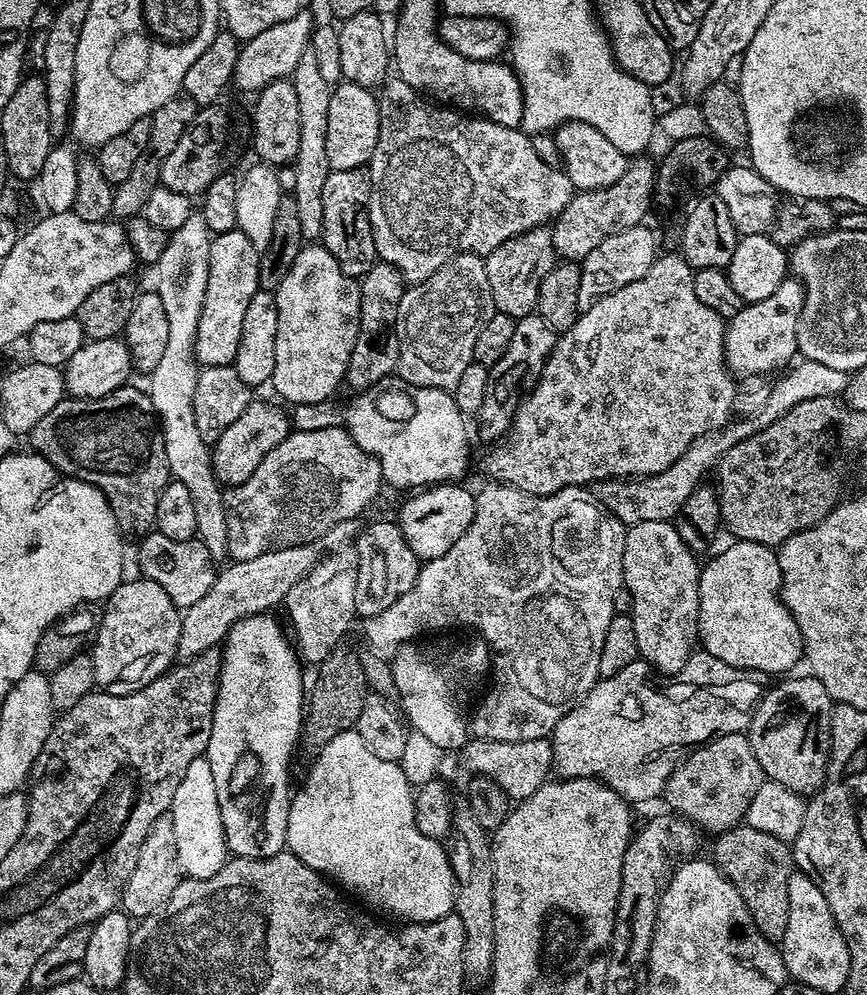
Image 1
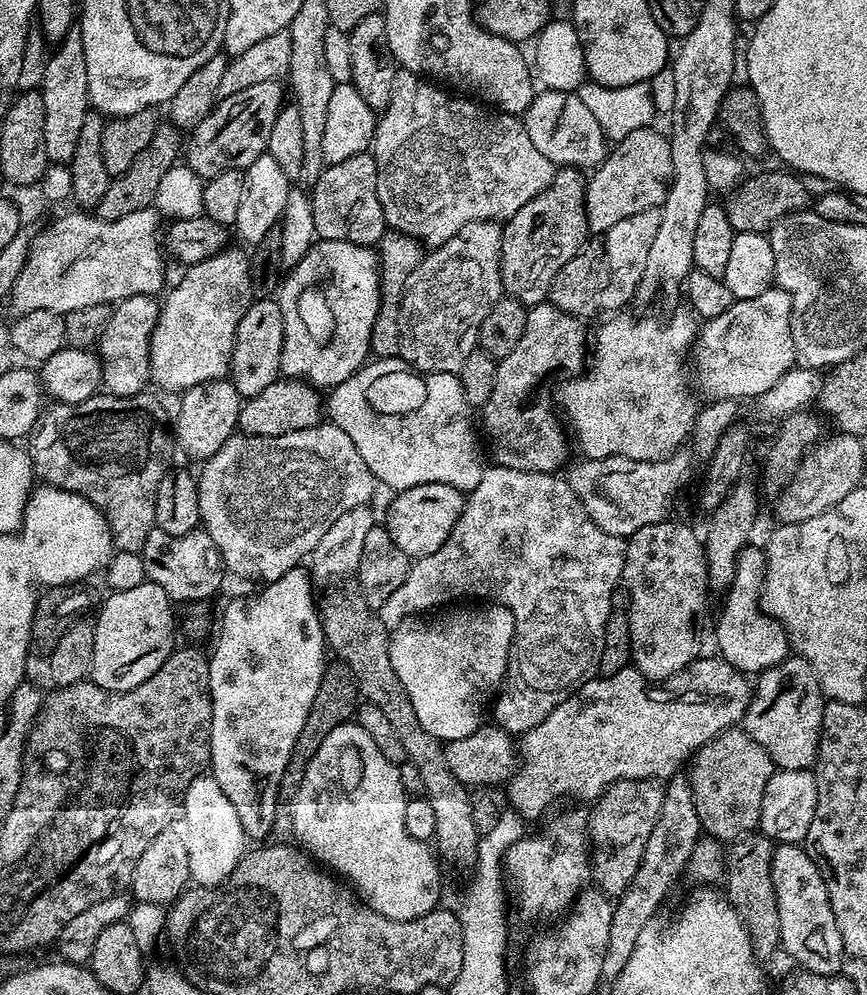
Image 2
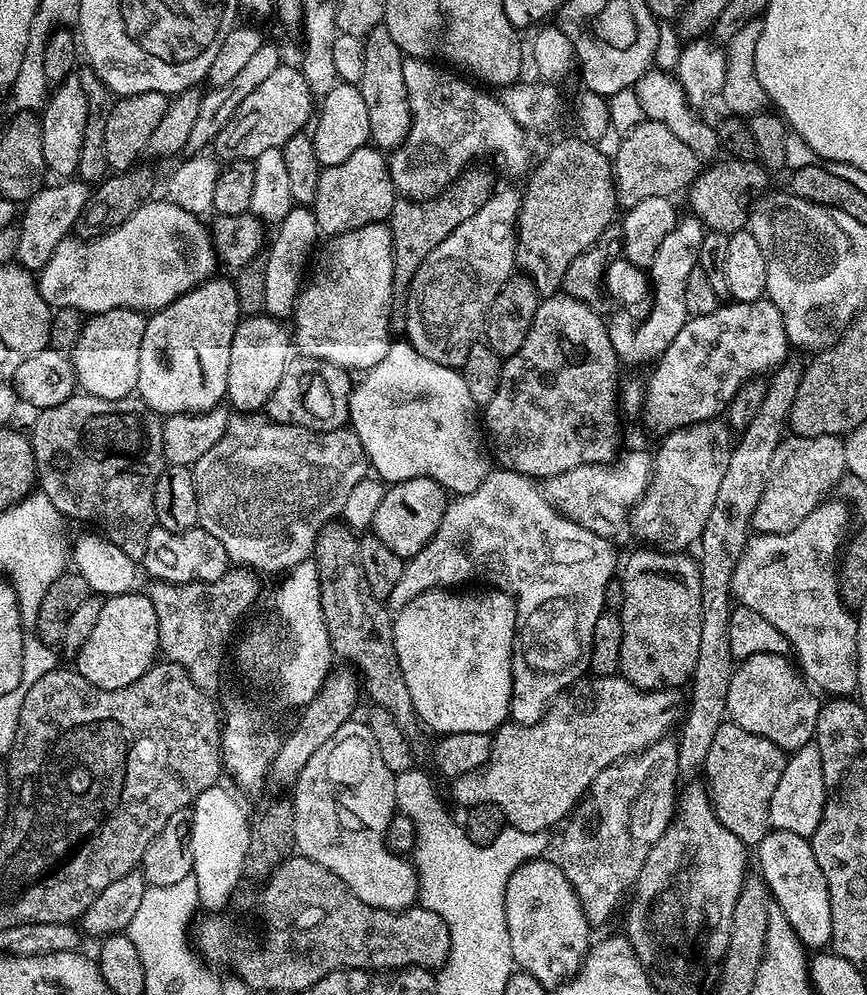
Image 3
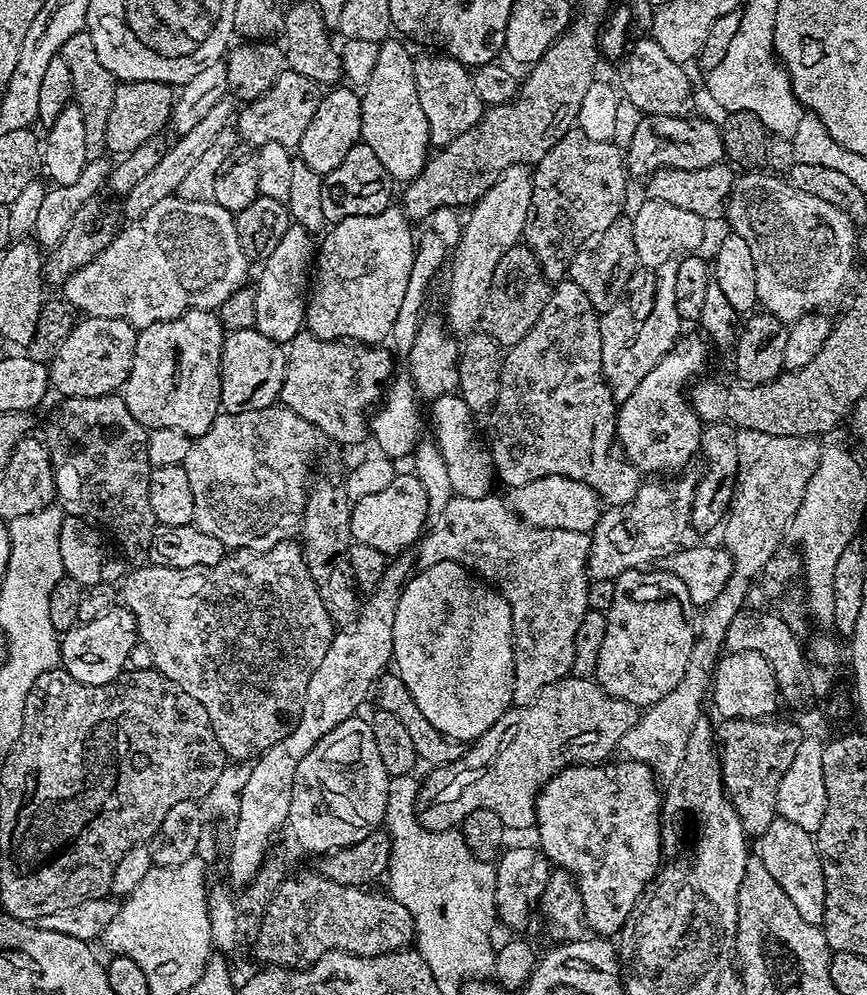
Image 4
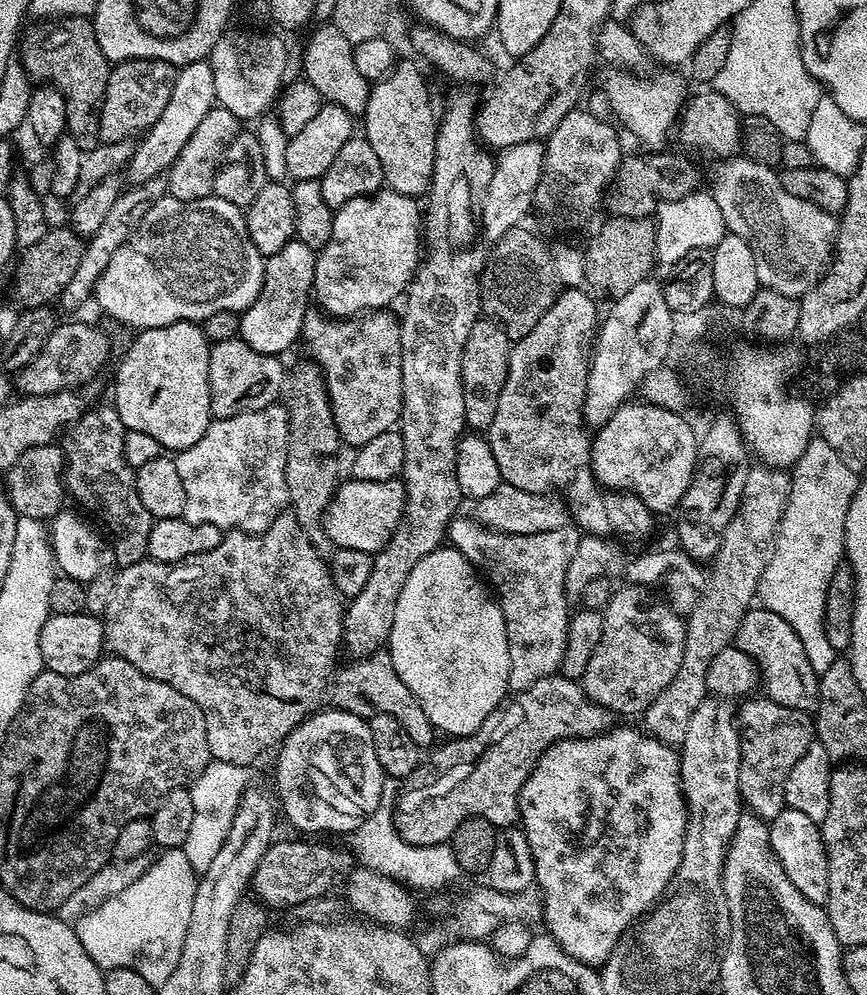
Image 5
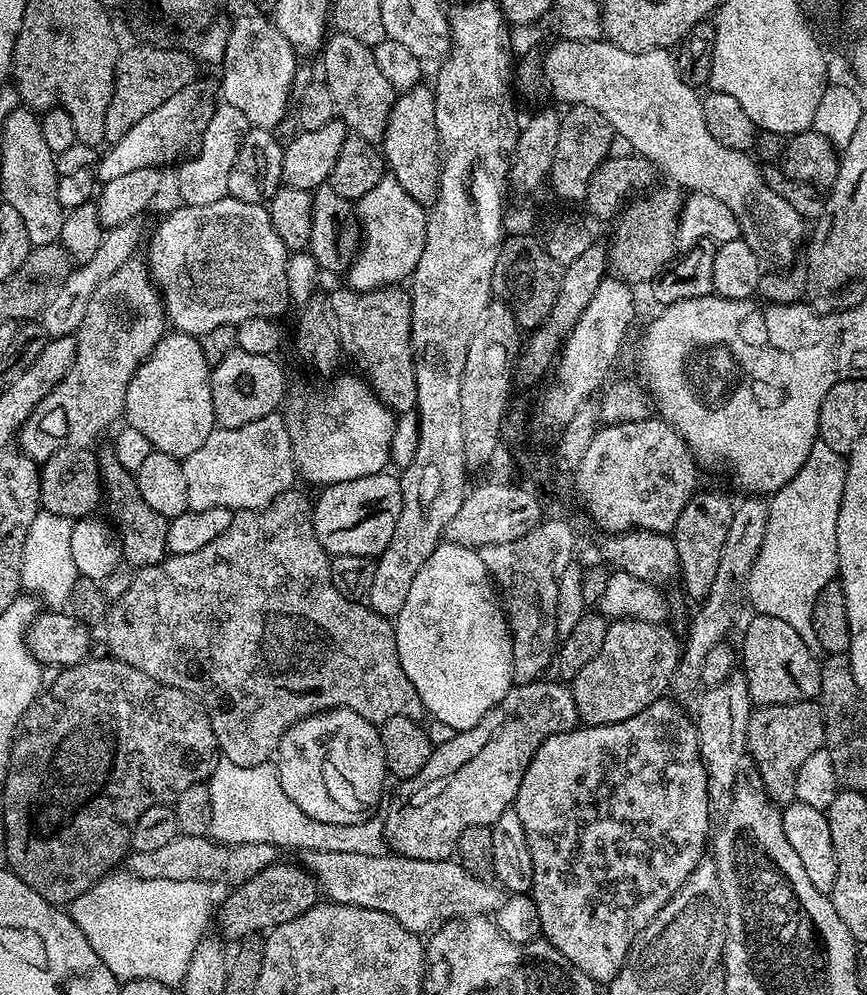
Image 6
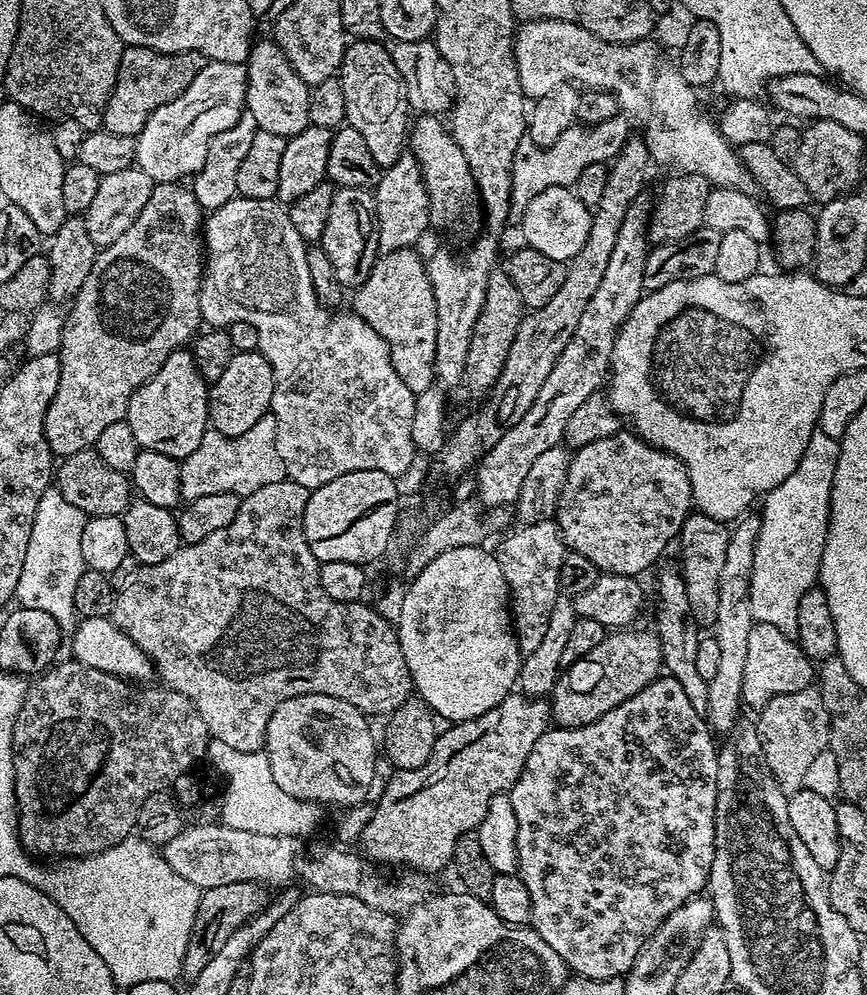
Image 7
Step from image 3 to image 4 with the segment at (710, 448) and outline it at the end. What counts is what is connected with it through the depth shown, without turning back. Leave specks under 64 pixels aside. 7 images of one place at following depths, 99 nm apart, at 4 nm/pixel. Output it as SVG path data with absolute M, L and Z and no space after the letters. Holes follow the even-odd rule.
M680 474L675 478L645 479L640 485L638 494L631 502L612 506L601 511L600 521L592 527L590 533L592 545L588 551L588 575L592 580L615 580L617 576L621 576L626 570L655 565L685 547L687 540L684 539L687 538L688 532L693 531L691 507L694 506L697 481L693 477L690 478L684 475L688 474Z

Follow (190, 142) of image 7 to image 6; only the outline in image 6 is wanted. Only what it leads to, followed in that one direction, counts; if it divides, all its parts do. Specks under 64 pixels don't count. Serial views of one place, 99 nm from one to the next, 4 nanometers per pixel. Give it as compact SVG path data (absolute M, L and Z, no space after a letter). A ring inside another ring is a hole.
M187 91L174 94L174 98L162 102L162 106L158 106L158 110L146 114L146 118L142 118L142 122L137 122L131 130L126 130L126 134L122 134L122 138L118 138L118 142L107 149L109 152L106 154L104 152L99 157L99 161L94 168L97 181L103 185L110 182L110 178L119 178L121 174L130 174L130 170L164 166L167 160L174 159L179 152L185 151L184 153L187 153L189 151L188 143L191 140L193 143L194 140L194 132L192 136L192 100L188 95Z

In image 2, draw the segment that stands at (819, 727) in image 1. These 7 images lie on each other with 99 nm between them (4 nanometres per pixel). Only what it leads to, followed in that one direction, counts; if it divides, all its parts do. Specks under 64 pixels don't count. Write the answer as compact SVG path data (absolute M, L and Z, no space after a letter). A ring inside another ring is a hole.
M792 654L778 666L755 677L742 727L762 750L766 750L766 754L770 754L777 769L811 769L820 745L825 703L826 697L814 670L800 656Z

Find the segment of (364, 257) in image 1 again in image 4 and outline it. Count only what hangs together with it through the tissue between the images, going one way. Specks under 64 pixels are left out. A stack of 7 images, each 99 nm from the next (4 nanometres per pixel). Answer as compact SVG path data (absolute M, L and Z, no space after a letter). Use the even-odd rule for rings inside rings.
M363 142L354 145L350 154L342 158L342 163L334 166L330 174L322 178L322 214L325 221L335 222L354 218L355 216L369 216L370 214L382 214L393 203L392 187L394 181L392 176L378 162L378 157L374 155L374 150L366 146Z

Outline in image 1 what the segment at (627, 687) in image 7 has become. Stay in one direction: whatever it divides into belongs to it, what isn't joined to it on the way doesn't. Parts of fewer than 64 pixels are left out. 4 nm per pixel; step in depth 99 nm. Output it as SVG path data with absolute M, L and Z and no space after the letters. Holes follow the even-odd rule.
M659 520L658 522L638 522L628 528L626 534L626 546L622 554L622 562L624 563L624 587L630 590L630 594L634 598L634 610L631 617L634 622L634 634L638 638L638 650L640 651L639 659L645 660L657 673L663 674L665 677L675 677L676 673L682 670L687 660L691 658L694 649L698 644L698 586L700 585L701 561L696 561L697 553L689 548L679 532L675 523L671 520Z

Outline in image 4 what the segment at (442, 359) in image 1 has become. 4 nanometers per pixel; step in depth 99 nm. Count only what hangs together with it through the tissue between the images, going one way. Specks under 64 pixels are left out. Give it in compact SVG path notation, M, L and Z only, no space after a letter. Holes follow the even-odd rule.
M512 164L506 170L502 170L502 178L498 178L498 182L494 182L494 186L486 190L484 197L471 205L469 212L472 213L464 224L464 233L461 234L460 241L451 249L450 263L446 268L448 301L444 304L443 315L446 317L447 327L453 333L471 333L481 323L494 270L497 269L498 262L506 254L506 250L521 243L528 221L531 193L532 168L527 164Z

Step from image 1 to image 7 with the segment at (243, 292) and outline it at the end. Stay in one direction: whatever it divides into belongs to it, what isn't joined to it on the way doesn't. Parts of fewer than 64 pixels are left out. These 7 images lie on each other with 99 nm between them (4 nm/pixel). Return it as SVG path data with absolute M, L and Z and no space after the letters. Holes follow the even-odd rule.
M181 350L170 354L166 362L151 376L145 384L138 386L128 403L126 417L134 438L146 450L158 450L158 454L172 456L182 461L202 442L208 423L208 389L209 385L198 374L191 351Z

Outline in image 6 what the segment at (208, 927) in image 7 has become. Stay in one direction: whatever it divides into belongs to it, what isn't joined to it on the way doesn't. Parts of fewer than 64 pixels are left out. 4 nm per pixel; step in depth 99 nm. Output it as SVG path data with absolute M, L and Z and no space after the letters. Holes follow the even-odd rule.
M277 862L270 865L266 870L254 874L254 878L250 878L245 884L233 887L229 891L232 893L225 898L224 905L221 908L219 905L218 908L220 928L225 932L223 935L225 937L238 936L237 938L245 938L253 934L264 934L271 929L282 926L282 922L294 922L294 918L298 918L298 914L306 914L306 910L314 907L321 899L322 889L316 877L307 868L301 866L299 863L296 864Z

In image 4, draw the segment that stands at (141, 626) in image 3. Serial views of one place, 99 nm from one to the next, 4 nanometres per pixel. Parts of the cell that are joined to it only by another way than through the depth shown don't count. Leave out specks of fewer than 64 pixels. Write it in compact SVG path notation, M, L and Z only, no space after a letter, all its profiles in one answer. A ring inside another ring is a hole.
M115 606L100 614L98 618L94 618L94 622L79 623L60 636L60 664L64 671L70 674L70 678L90 686L102 686L106 682L114 682L119 676L124 675L129 667L128 659L131 658L135 648L138 648L138 637L134 614L130 614L128 608Z

